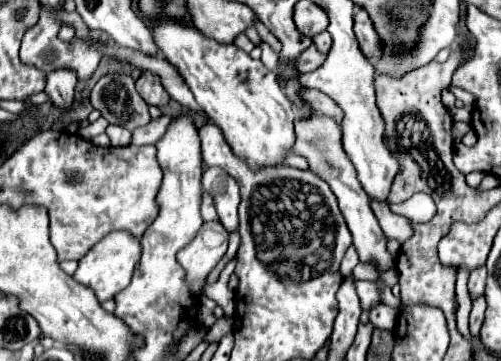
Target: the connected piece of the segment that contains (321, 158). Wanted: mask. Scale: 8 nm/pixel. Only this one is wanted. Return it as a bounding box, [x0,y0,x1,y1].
[293,115,393,271]

